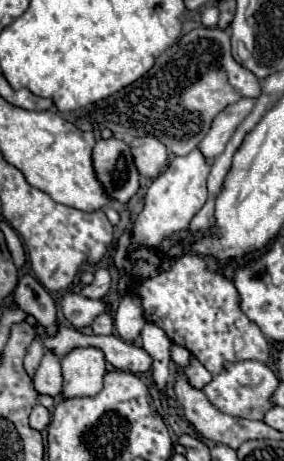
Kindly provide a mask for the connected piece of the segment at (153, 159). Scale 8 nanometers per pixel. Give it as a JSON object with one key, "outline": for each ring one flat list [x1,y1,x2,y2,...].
{"outline":[[155,137,135,139,131,145,131,151,141,175,155,179,159,177,159,173,163,173,163,169,167,169,169,153,167,153,167,147,159,139]]}

